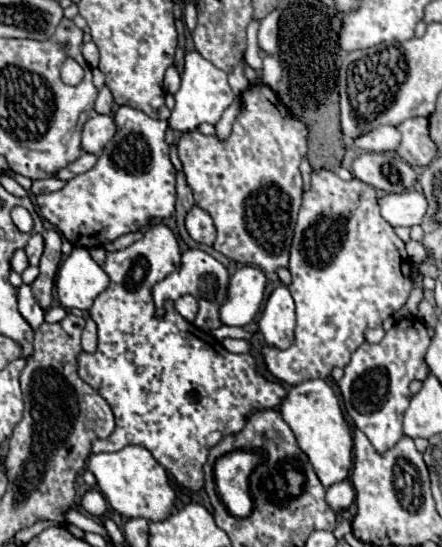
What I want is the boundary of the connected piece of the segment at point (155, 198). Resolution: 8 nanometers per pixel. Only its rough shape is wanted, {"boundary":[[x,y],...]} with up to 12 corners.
{"boundary":[[120,106],[96,166],[40,194],[80,248],[174,214],[164,122]]}

